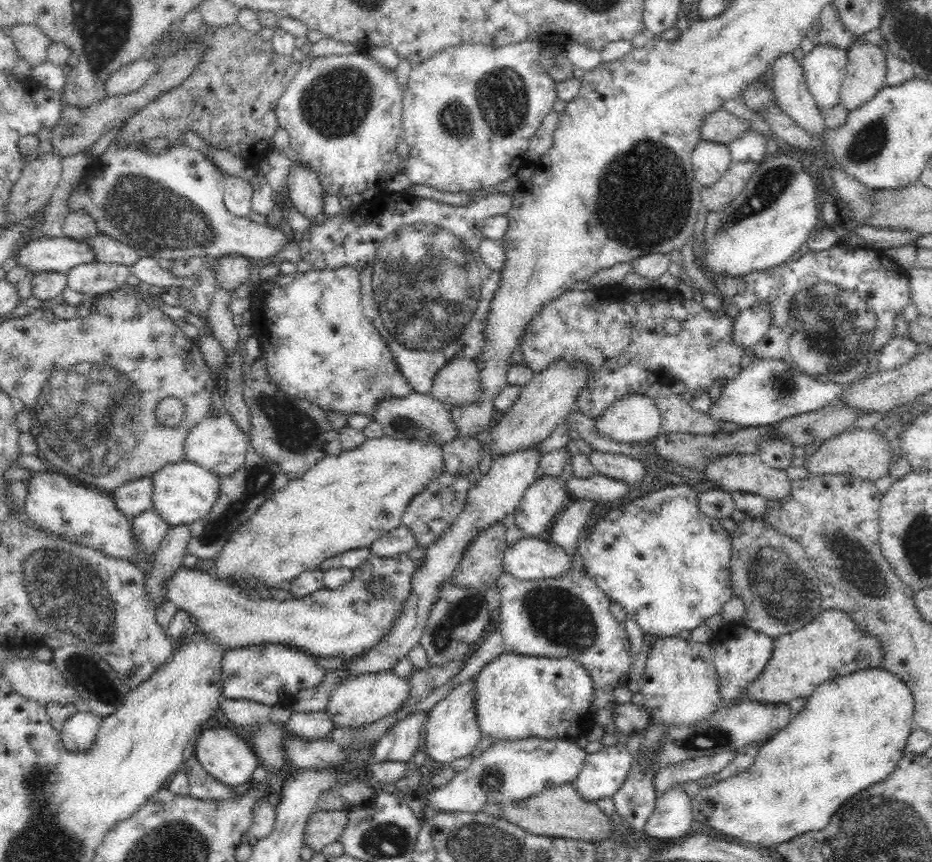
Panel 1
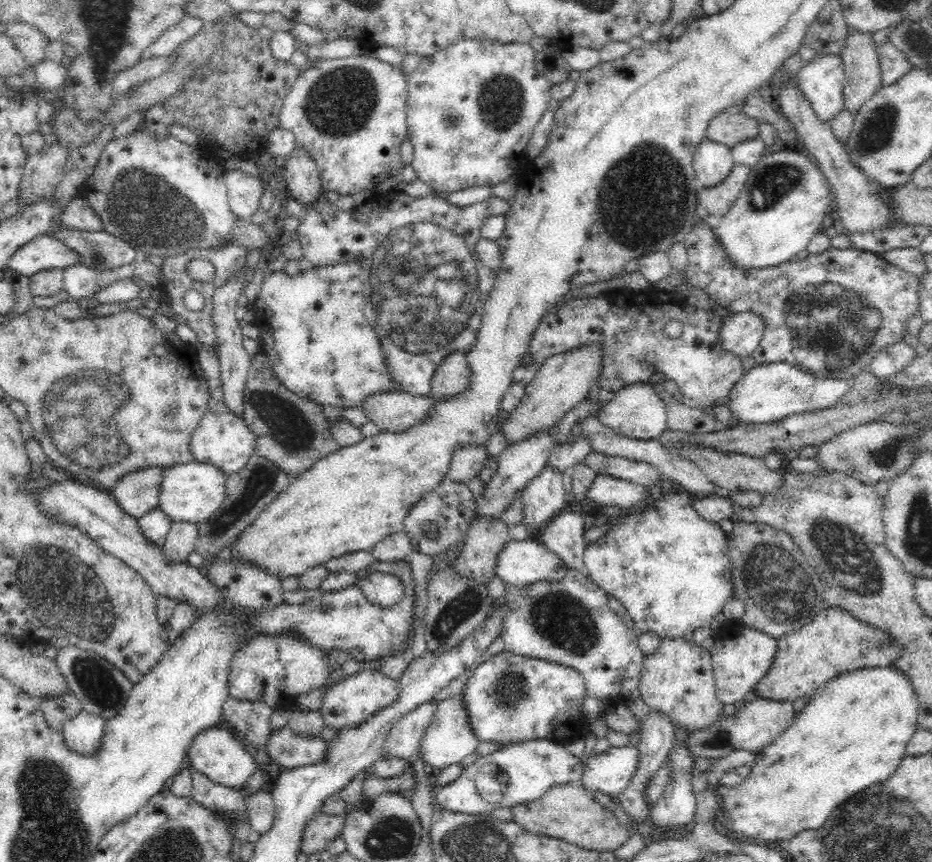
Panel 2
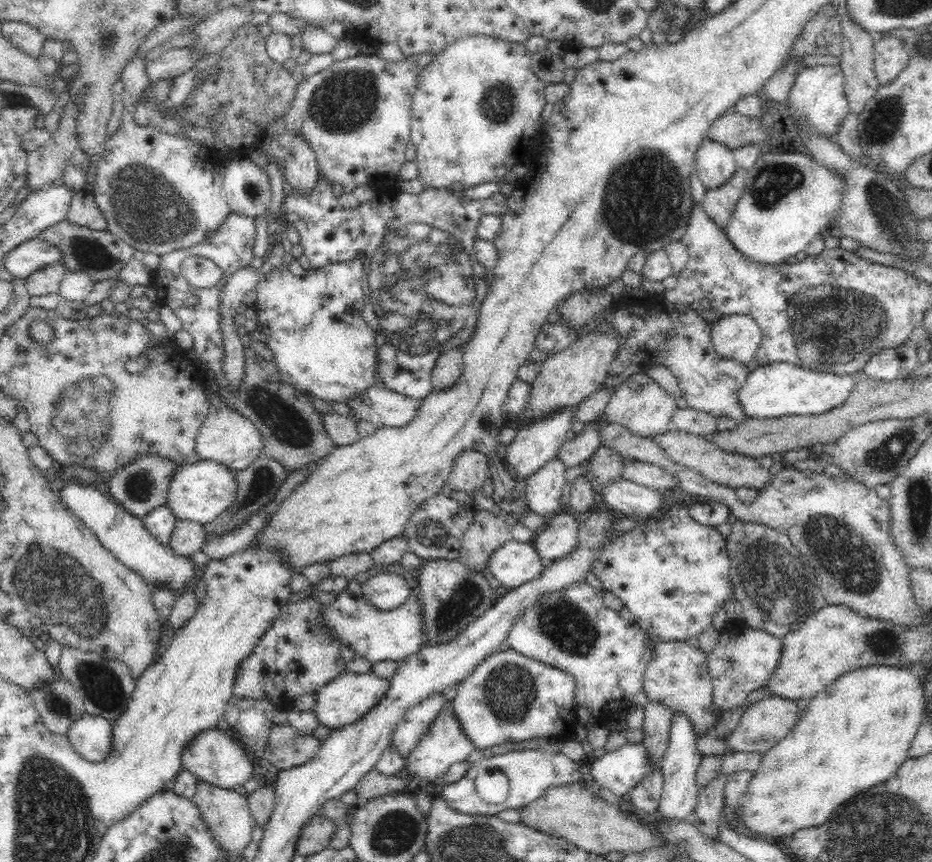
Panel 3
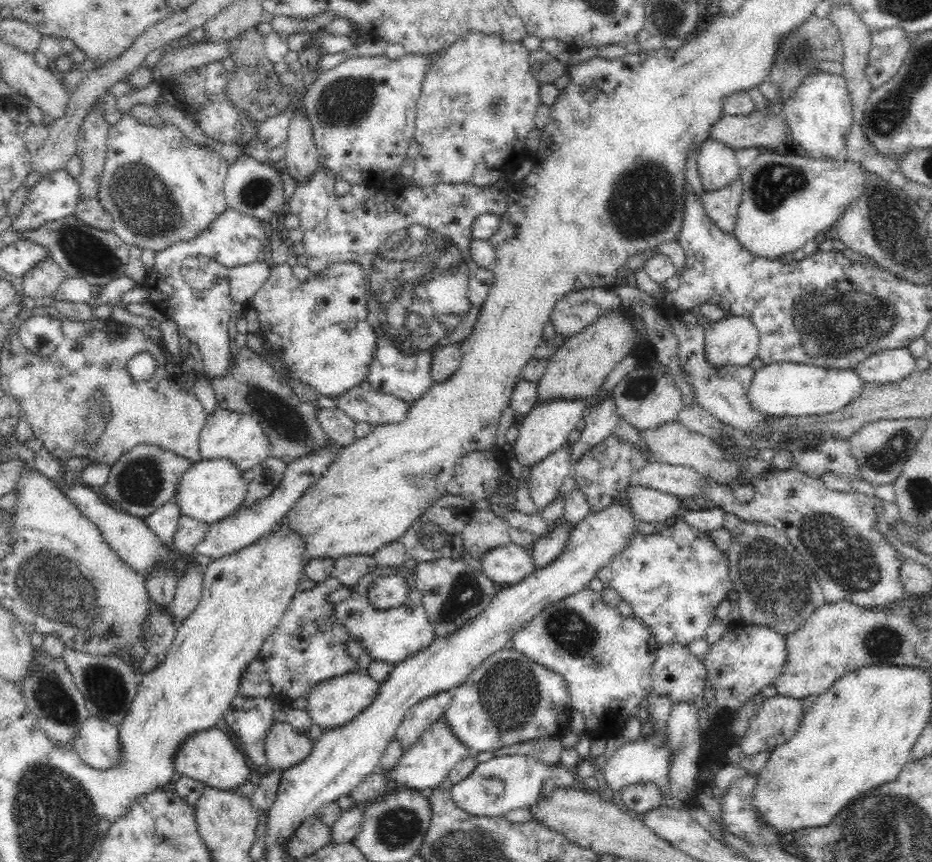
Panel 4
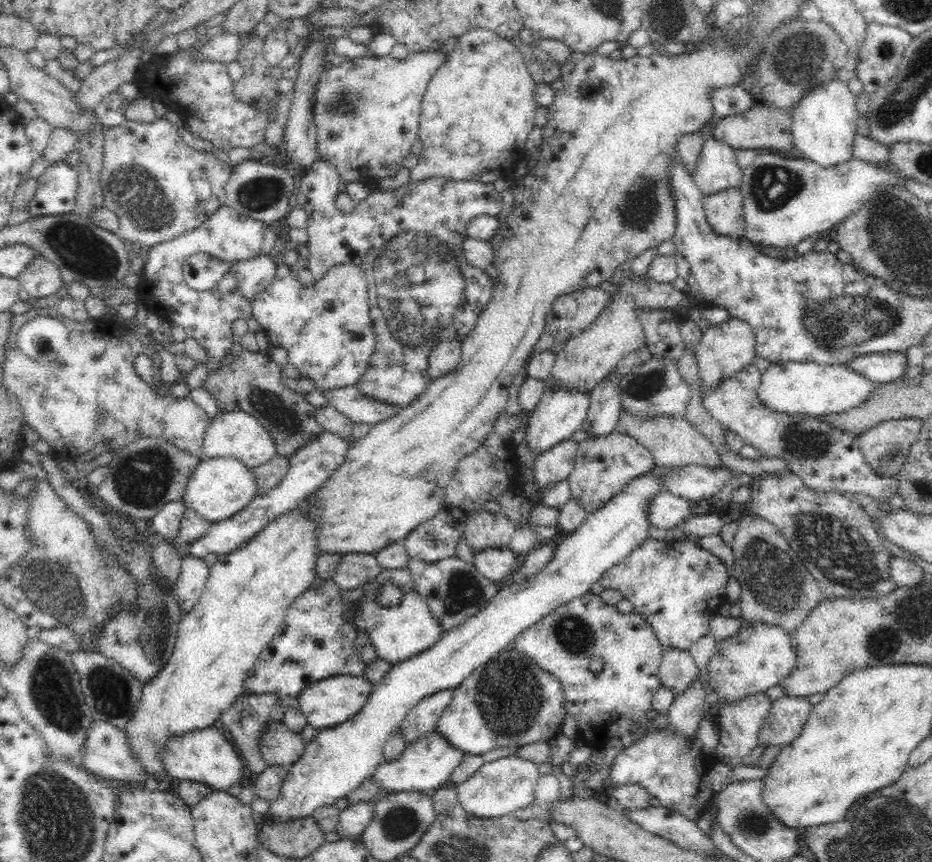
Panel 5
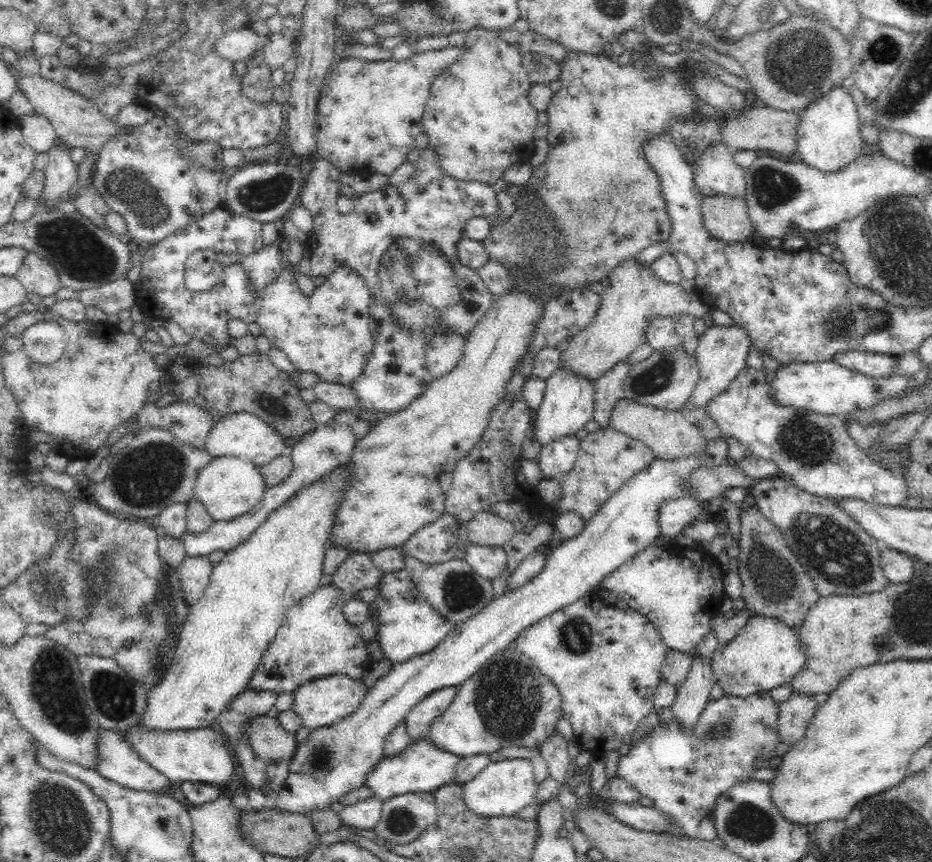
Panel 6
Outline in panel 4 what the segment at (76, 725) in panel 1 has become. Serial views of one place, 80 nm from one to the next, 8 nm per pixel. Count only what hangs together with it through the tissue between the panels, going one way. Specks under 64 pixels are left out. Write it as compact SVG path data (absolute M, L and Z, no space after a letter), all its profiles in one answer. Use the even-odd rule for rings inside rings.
M90 715L74 739L74 753L89 768L106 771L122 764L123 750L118 727Z

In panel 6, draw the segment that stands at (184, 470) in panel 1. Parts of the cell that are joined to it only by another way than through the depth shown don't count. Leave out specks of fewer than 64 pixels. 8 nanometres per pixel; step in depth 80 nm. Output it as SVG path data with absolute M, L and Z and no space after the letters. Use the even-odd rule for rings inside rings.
M215 457L210 464L198 471L198 480L194 488L194 498L202 502L208 514L217 522L234 520L252 512L260 501L264 501L264 492L268 484L264 481L260 466L241 457Z

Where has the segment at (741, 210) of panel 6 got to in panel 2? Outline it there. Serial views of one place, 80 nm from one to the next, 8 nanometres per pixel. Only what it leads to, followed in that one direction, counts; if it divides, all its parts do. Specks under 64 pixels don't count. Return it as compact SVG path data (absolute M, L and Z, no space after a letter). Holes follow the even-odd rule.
M735 164L720 184L698 189L697 200L710 214L709 219L713 227L716 226L717 219L722 218L738 198L745 187L750 169L748 166Z

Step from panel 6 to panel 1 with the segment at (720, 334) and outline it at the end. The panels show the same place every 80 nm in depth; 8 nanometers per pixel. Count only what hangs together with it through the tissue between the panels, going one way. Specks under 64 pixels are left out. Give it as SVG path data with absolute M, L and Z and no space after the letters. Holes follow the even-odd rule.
M762 303L742 309L732 324L732 332L730 332L732 343L744 351L750 352L755 344L766 338L770 318L772 318L772 311L768 307L764 307Z

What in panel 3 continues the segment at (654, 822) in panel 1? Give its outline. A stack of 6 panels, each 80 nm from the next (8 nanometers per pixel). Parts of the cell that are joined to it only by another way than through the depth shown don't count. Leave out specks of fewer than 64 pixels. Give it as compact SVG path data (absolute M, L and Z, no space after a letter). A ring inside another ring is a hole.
M676 712L670 718L668 748L661 761L663 772L663 793L659 799L656 814L665 818L691 817L699 799L699 787L696 785L696 771L704 755L697 747L698 734L695 733L690 719L683 712Z

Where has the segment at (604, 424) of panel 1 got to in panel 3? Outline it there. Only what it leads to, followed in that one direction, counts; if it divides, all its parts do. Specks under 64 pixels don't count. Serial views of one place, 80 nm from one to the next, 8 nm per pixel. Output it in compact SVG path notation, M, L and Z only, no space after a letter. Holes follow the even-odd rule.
M645 369L624 378L624 382L613 390L603 412L610 423L623 424L636 436L650 437L670 428L672 415L678 408L677 400L674 395L652 379Z

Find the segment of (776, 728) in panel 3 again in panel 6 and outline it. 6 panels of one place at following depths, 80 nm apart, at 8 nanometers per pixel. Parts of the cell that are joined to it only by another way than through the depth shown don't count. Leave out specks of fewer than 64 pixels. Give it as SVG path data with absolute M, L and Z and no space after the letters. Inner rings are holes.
M794 693L779 704L778 734L781 742L796 744L806 734L806 729L820 706L814 696Z

